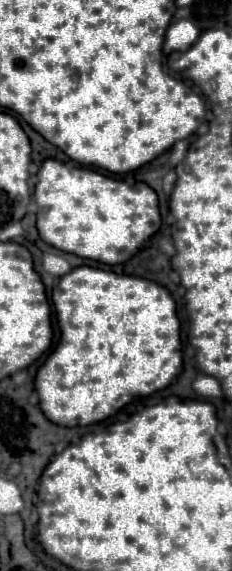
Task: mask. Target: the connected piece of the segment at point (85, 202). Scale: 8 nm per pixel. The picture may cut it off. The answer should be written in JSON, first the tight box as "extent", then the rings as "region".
{"extent":[34,160,162,264],"region":[[[44,160],[38,170],[34,200],[38,204],[36,228],[50,246],[104,264],[127,262],[152,234],[158,232],[162,220],[158,212],[156,192],[144,184],[126,184],[108,178],[96,170],[66,166],[58,160]]]}

